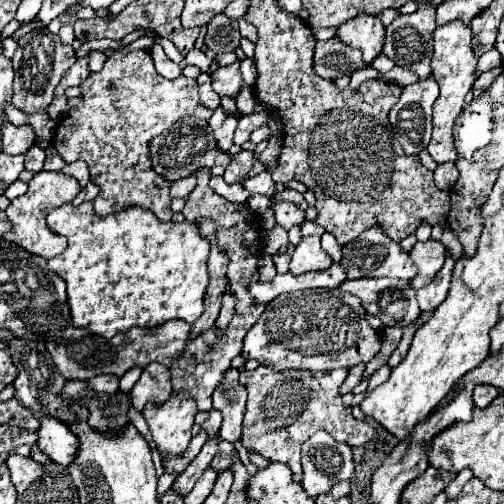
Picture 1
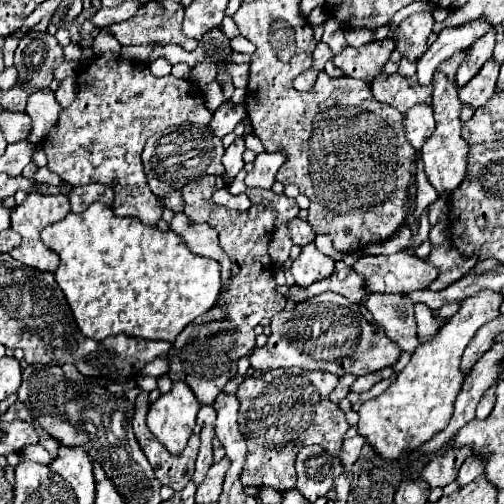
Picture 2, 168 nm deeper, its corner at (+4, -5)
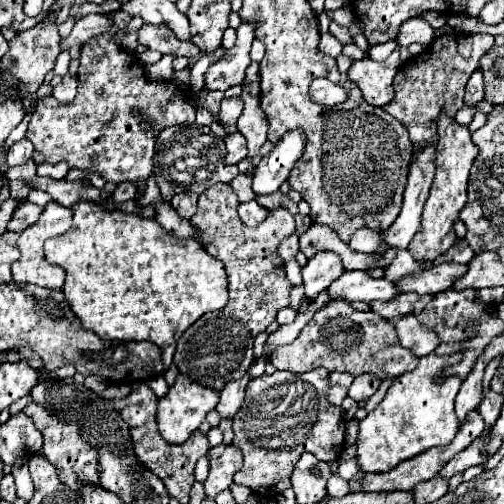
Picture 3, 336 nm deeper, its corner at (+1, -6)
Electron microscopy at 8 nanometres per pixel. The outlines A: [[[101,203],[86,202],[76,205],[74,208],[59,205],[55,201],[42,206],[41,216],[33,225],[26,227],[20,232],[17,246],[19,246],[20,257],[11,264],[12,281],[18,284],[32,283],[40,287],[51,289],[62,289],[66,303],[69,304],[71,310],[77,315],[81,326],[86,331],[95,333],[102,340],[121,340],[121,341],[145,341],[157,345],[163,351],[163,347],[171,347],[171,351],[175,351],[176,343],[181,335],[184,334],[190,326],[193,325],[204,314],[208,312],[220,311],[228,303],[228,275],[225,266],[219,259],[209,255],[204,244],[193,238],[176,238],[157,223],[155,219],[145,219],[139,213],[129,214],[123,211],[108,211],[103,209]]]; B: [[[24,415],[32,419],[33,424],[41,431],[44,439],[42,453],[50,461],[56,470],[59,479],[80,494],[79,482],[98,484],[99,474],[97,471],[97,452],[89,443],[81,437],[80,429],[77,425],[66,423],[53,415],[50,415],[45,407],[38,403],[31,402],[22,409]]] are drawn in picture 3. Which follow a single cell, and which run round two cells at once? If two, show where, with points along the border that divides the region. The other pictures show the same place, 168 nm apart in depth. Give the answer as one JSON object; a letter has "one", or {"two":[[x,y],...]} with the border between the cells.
{"A":{"two":[[72,208],[68,229],[50,236],[43,244],[44,256],[64,270],[62,288]]},"B":"one"}

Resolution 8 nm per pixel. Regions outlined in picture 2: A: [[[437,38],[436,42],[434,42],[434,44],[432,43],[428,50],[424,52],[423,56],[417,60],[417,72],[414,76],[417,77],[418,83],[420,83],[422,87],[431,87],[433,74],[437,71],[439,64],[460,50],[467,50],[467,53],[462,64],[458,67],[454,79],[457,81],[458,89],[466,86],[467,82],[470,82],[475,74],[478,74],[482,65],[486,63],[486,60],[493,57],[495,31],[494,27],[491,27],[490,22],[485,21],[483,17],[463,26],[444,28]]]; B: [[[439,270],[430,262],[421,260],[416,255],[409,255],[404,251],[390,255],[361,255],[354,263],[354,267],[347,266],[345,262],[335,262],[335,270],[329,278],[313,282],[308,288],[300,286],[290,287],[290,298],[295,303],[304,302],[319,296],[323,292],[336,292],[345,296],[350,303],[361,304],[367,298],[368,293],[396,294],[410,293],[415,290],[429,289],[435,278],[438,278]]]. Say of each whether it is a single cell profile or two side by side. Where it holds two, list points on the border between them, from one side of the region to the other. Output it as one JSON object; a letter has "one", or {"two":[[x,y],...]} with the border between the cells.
{"A":{"two":[[491,27],[479,37],[467,49]]},"B":{"two":[[353,269],[365,278],[365,285],[369,292]]}}

